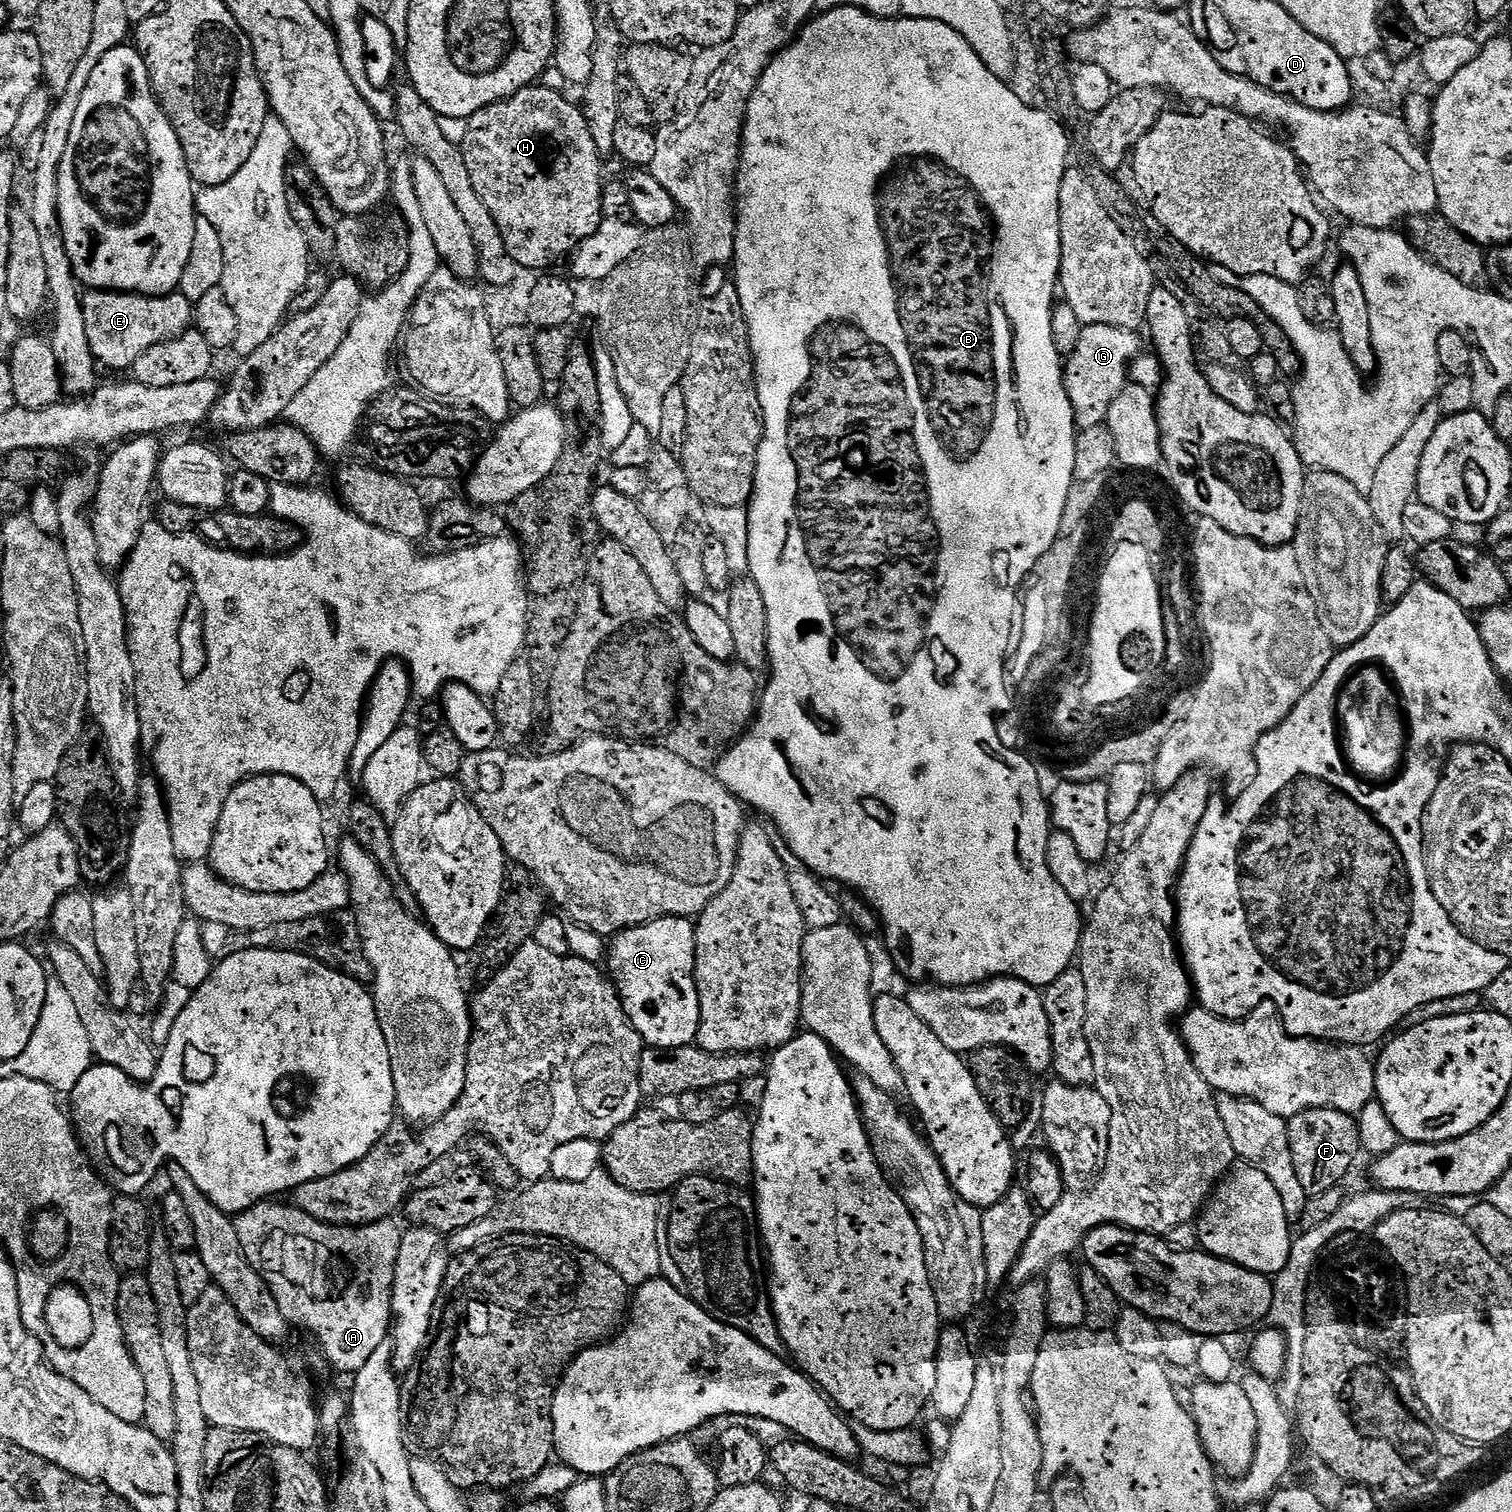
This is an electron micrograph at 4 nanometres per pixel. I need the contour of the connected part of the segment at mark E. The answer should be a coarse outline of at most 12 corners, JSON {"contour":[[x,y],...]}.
{"contour":[[92,290],[86,338],[101,365],[131,369],[189,331],[194,304]]}

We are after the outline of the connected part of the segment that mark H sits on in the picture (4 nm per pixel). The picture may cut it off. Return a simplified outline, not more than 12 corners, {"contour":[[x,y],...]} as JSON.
{"contour":[[528,85],[469,117],[474,190],[525,271],[604,219],[583,109]]}

